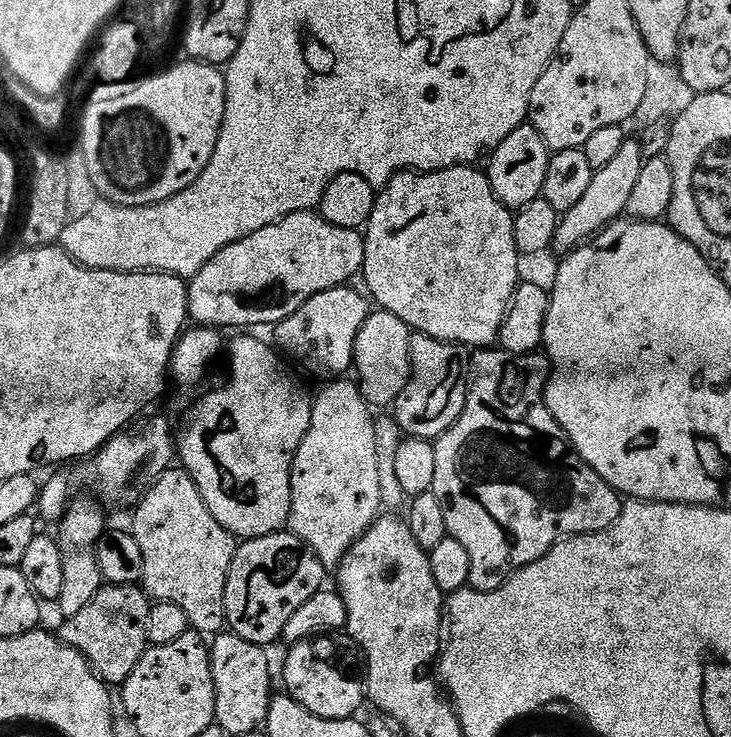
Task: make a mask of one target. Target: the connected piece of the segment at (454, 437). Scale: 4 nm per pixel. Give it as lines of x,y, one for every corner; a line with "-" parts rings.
476,350
470,356
470,375
468,377
468,393
462,414
450,426
448,432
443,432
435,441
436,453
434,454
435,469
434,482
431,492
438,502
442,502
442,515
446,518
446,530
470,554
470,578
468,583
476,592
489,592
498,590
507,582
508,577
519,568
530,566
530,562
538,562
542,554
546,554
560,540
567,540
569,536
585,536
591,532
606,530
618,518
622,507
622,497
614,491
590,465
588,465
568,440
562,426
550,414
544,405
544,385
550,372
550,364
543,355
529,354
514,356
511,352
503,350

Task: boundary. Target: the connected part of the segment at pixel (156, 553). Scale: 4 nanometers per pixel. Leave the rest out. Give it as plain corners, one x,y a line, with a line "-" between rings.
183,467
167,468
144,493
131,516
130,531
142,550
142,587
145,593
153,601
170,602
180,607
186,614
189,625
205,637
212,638
223,633
226,628
226,578
230,574
230,562
236,553
238,540
217,522
210,510
206,510
206,502
202,502
202,494
194,478

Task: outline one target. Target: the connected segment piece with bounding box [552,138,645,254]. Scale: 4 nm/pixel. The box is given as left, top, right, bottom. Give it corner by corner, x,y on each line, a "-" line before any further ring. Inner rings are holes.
625,139
622,150
618,150
618,155
607,166
602,166
602,170
592,173
592,181
586,189
586,194
582,194
582,199
570,211
561,215
552,248
560,251
560,254
573,252
580,245
588,243
607,224
621,219
628,211
630,194
638,183
638,174
642,174
644,161
639,139

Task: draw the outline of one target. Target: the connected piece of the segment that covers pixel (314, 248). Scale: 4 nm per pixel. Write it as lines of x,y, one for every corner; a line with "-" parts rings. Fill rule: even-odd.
315,211
290,214
270,226
266,226
262,230
258,230
254,234
250,234
246,238
234,242
230,246
226,246
218,254
214,254
214,258
210,258
210,262
206,262
206,266
202,266
202,270
198,270
198,274
187,281
188,315
193,325
217,330
225,330
224,328
244,328
240,330
252,330
255,324
275,326
283,322
284,319
290,318
308,299
314,298
315,295
322,294
323,291
330,291
331,288
347,285
349,282
352,282
355,276
357,279
357,277
361,275
363,266
364,238
357,229
334,226
330,222
326,222
322,219

